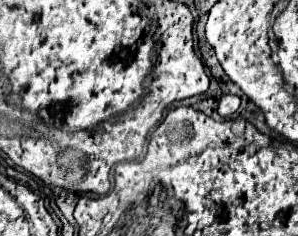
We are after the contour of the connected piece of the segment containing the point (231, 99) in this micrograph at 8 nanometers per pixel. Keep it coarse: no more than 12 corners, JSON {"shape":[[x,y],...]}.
{"shape":[[224,95],[218,105],[220,117],[230,117],[240,107],[238,95]]}

